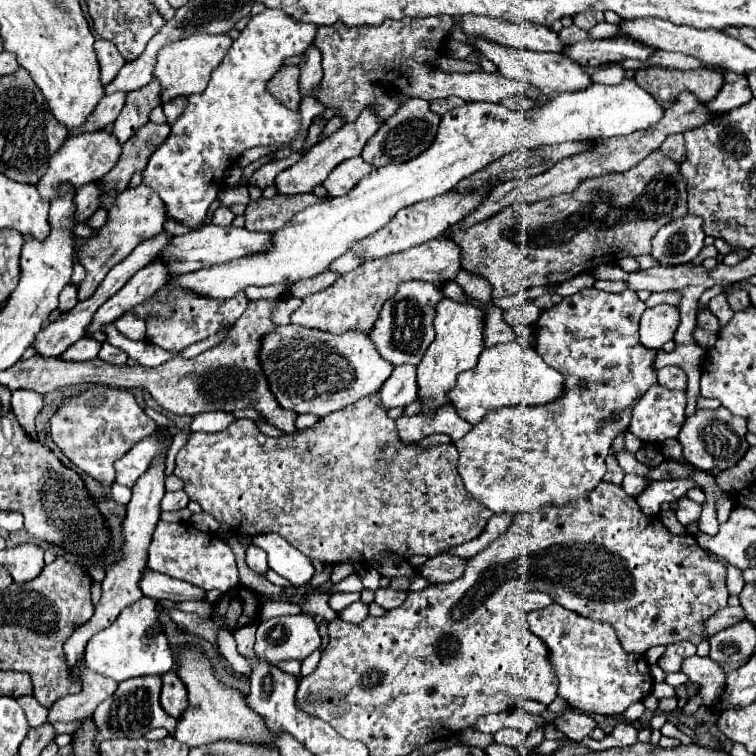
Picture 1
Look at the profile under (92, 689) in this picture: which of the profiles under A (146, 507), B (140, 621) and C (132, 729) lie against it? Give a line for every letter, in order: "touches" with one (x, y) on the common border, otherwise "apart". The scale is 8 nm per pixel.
A: touches (78, 670)
B: touches (99, 672)
C: touches (104, 700)

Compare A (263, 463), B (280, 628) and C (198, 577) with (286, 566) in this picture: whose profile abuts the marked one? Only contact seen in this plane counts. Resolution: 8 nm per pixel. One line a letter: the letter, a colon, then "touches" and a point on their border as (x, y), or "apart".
A: touches (286, 541)
B: apart
C: apart

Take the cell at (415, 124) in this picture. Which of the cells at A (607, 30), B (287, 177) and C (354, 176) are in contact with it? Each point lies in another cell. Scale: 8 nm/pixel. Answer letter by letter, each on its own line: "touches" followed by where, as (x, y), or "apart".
A: apart
B: touches (370, 138)
C: touches (367, 162)

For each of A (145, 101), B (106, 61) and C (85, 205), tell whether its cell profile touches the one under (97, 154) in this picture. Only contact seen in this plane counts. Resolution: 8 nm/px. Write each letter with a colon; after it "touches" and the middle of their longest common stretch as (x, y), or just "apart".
A: touches (116, 138)
B: apart
C: touches (85, 184)

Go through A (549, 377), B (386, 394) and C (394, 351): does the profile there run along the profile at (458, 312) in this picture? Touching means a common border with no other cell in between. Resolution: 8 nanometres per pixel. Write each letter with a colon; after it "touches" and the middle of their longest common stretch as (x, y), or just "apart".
A: touches (461, 373)
B: touches (416, 381)
C: touches (434, 331)

